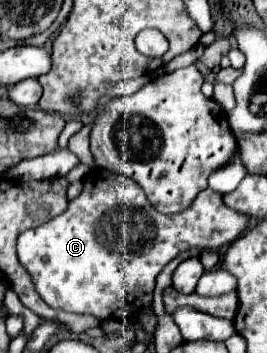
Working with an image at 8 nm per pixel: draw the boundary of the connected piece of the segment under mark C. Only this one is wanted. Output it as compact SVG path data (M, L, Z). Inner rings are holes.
M94 169L82 179L82 183L82 193L68 203L68 209L62 215L46 221L46 225L24 231L17 240L18 259L30 273L34 289L50 307L60 311L88 313L102 321L110 317L124 320L129 317L128 311L125 310L123 316L116 315L122 314L124 307L120 307L120 303L125 303L133 306L131 313L144 327L144 331L154 333L158 319L148 311L152 310L156 275L164 269L164 265L170 263L178 253L192 247L220 249L248 229L250 217L228 209L222 203L222 195L212 189L204 189L202 193L198 193L190 209L184 209L180 215L162 215L150 205L142 187L136 181L130 181L130 177L122 177L120 173L114 173L110 169Z

